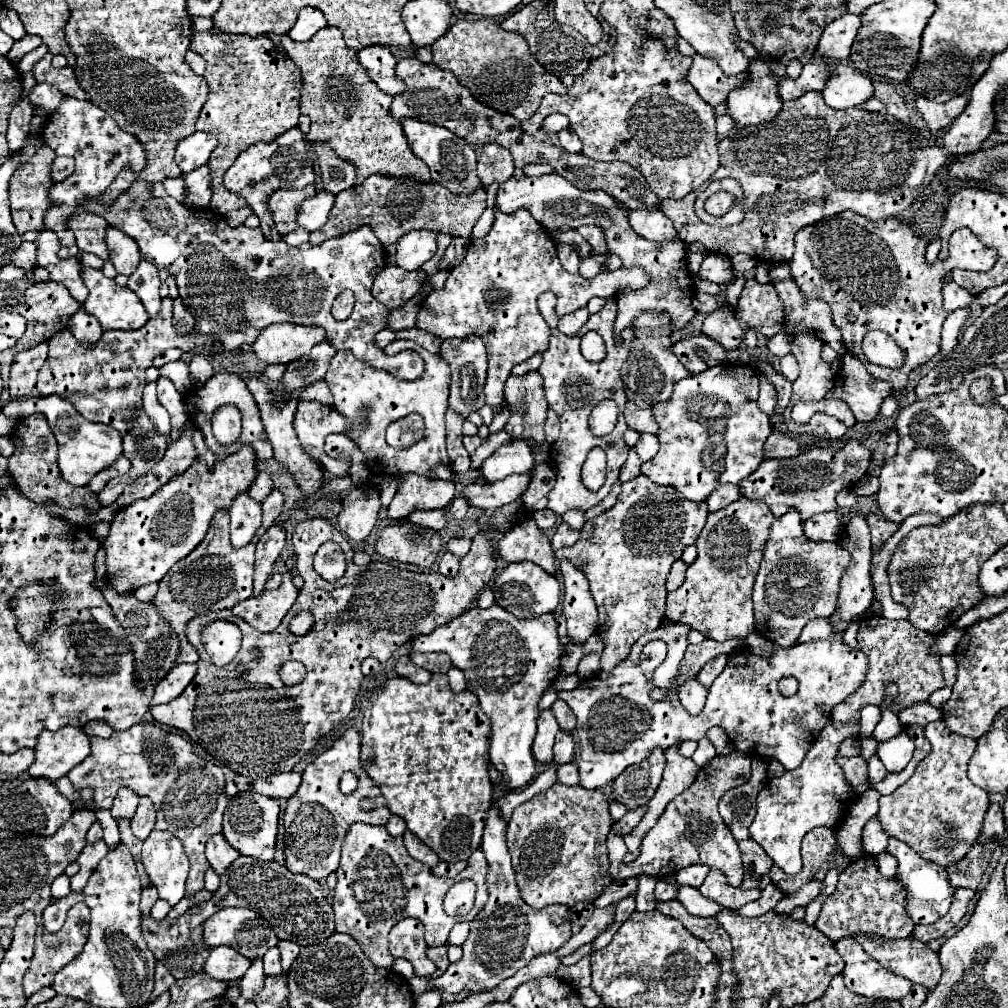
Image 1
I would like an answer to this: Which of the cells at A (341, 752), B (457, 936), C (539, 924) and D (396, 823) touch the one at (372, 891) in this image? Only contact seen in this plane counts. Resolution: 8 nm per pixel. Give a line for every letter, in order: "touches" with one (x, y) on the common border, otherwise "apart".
A: touches (346, 834)
B: touches (453, 925)
C: touches (486, 882)
D: touches (390, 832)

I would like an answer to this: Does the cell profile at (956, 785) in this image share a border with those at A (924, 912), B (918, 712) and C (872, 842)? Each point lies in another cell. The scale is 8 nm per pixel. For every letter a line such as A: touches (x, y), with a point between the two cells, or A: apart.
A: touches (916, 851)
B: touches (931, 721)
C: touches (882, 825)

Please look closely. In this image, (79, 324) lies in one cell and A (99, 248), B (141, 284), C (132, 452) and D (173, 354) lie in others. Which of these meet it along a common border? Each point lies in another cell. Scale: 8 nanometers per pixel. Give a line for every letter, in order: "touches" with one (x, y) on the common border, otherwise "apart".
A: apart
B: apart
C: touches (80, 341)
D: apart

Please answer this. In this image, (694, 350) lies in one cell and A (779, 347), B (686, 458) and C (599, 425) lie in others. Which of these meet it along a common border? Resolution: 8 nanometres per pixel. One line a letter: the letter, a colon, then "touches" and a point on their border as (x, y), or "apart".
A: apart
B: touches (710, 367)
C: apart

